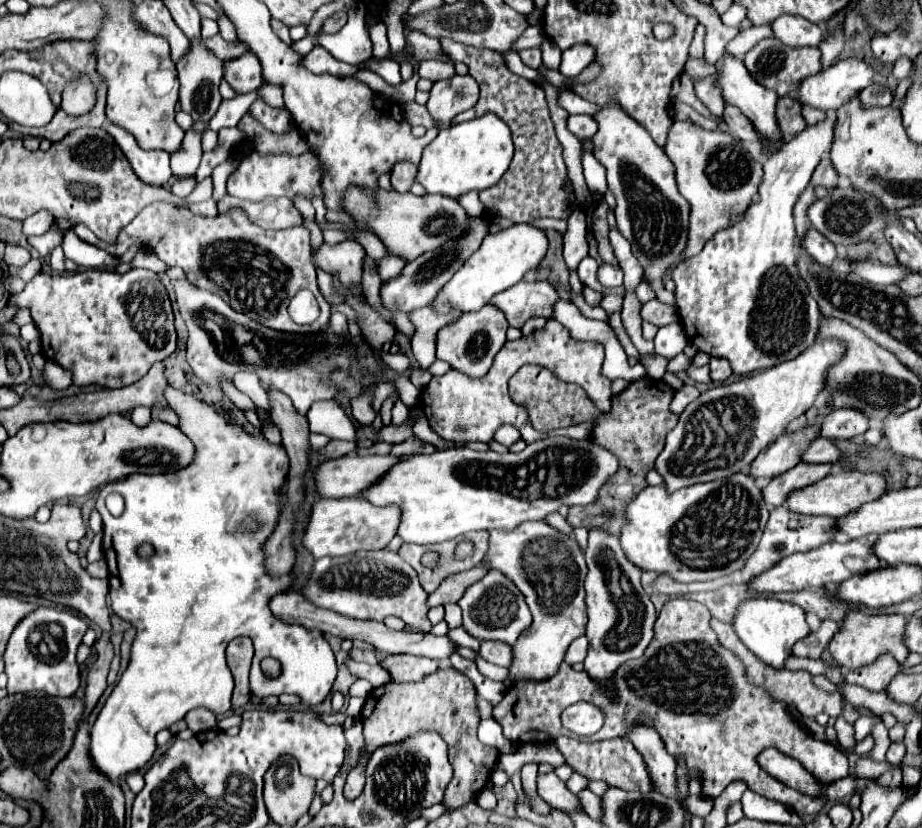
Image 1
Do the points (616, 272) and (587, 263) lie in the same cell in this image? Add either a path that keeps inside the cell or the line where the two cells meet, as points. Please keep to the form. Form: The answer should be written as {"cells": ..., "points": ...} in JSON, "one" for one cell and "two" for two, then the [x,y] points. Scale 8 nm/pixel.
{"cells":"two","points":[[599,265],[598,280],[604,287],[615,288],[617,286],[622,286],[623,284]]}

